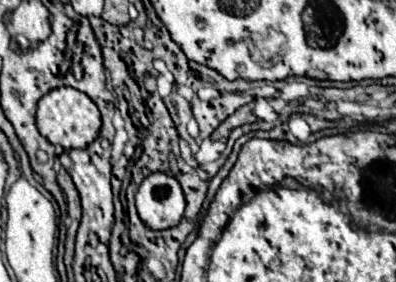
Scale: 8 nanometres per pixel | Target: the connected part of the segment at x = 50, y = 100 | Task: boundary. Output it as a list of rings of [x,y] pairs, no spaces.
[[[57,88],[51,90],[47,96],[43,96],[37,104],[37,128],[39,132],[55,146],[63,146],[65,150],[81,150],[87,148],[97,136],[101,128],[101,114],[99,108],[93,104],[93,100],[75,90],[75,88]]]

